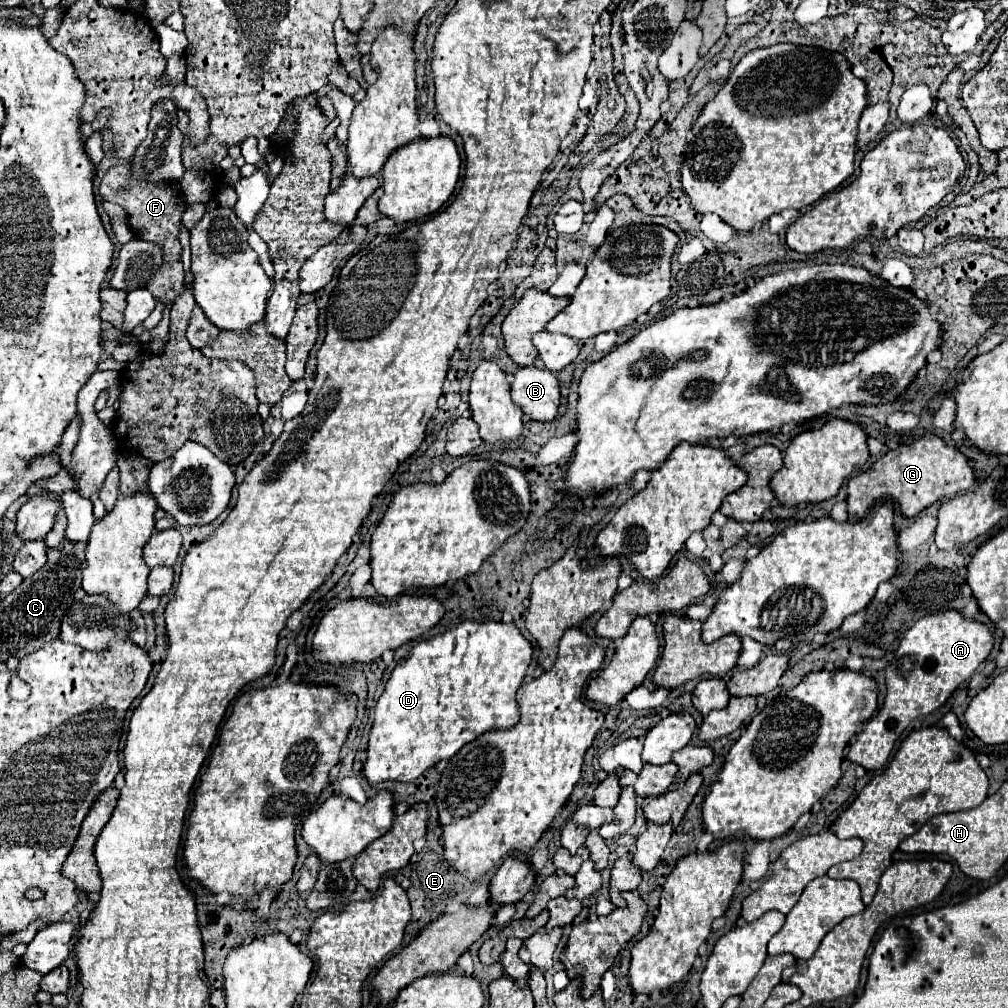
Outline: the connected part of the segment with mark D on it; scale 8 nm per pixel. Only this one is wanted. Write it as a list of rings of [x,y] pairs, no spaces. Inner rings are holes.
[[[464,621],[444,635],[420,641],[416,647],[412,647],[408,659],[398,661],[376,705],[374,725],[370,729],[370,741],[366,749],[368,759],[364,763],[364,777],[368,783],[410,783],[436,763],[454,757],[466,743],[474,741],[482,733],[514,727],[520,719],[516,691],[522,685],[530,661],[532,645],[524,639],[514,623],[502,621]]]

